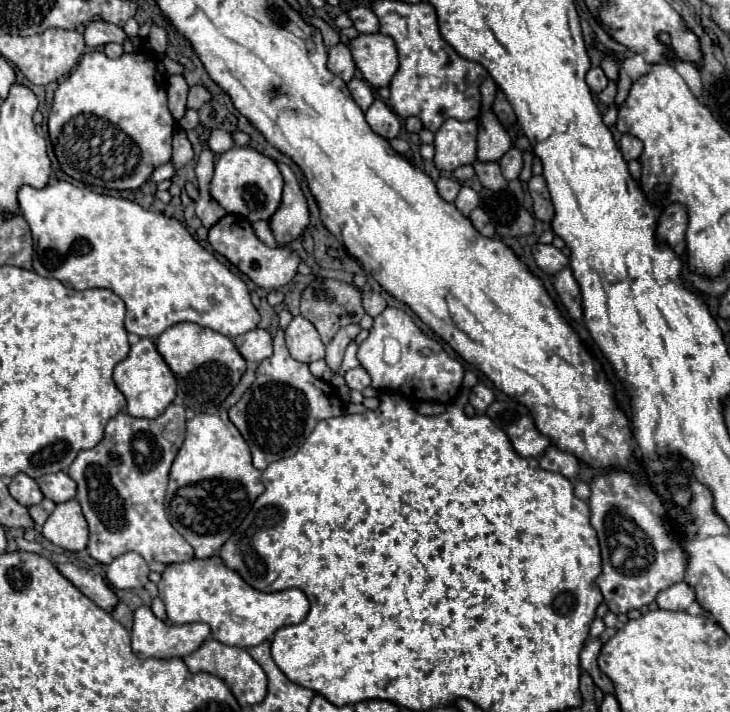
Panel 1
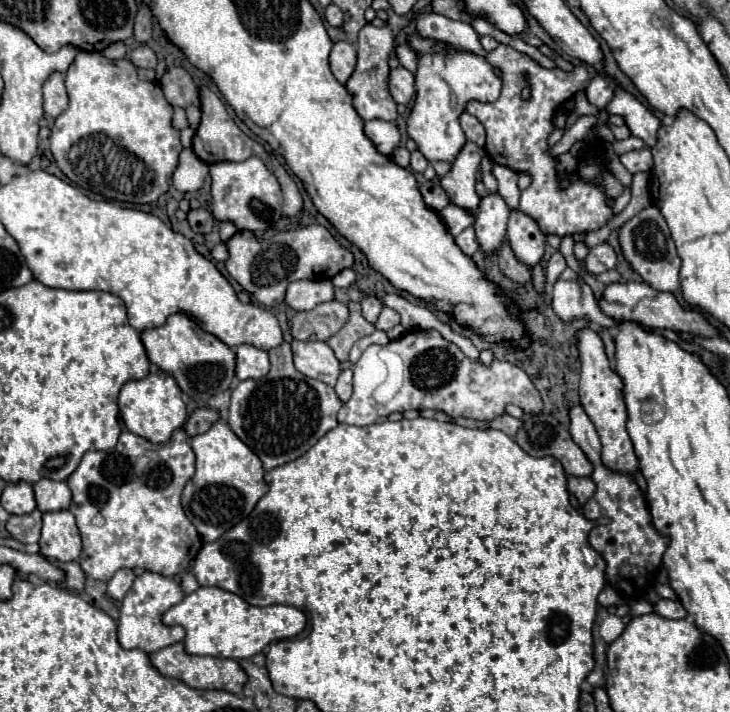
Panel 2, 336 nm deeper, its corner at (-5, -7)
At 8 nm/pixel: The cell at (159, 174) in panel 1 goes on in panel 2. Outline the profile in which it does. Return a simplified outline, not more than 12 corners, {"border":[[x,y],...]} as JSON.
{"border":[[184,148],[174,170],[174,188],[196,192],[208,176],[192,148]]}

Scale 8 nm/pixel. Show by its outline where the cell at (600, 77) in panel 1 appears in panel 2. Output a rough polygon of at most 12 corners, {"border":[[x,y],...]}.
{"border":[[596,74],[586,88],[588,102],[604,108],[614,90],[604,76]]}

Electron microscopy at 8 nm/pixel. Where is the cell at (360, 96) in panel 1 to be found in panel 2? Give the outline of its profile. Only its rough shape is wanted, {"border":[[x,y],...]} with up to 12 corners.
{"border":[[392,30],[358,32],[348,92],[362,120],[396,120],[388,80]]}

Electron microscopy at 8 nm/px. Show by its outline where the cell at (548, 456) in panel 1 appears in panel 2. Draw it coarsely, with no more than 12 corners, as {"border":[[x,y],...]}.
{"border":[[568,476],[568,490],[584,504],[596,486],[588,476]]}

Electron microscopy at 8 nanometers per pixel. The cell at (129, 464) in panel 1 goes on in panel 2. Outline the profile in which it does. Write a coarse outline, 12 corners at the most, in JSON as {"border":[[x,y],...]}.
{"border":[[122,430],[66,480],[78,562],[190,570],[202,540],[180,506],[194,452]]}

